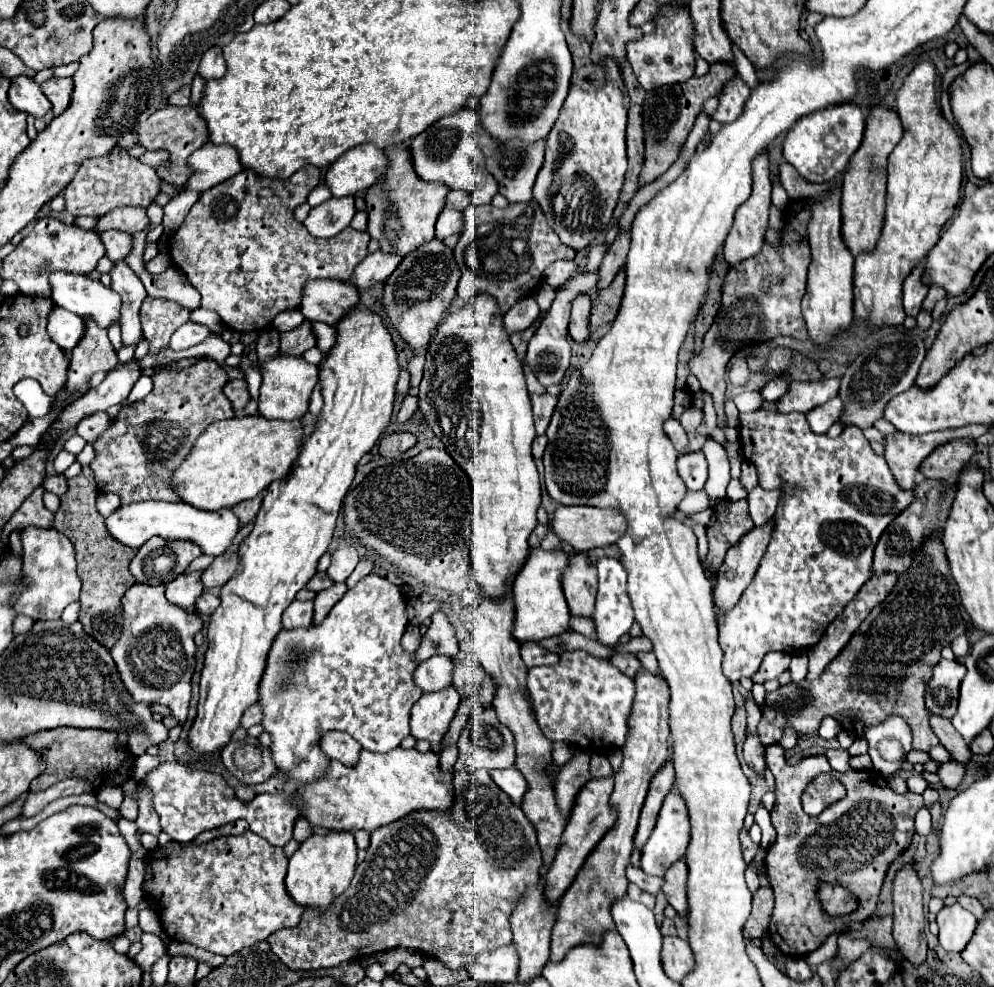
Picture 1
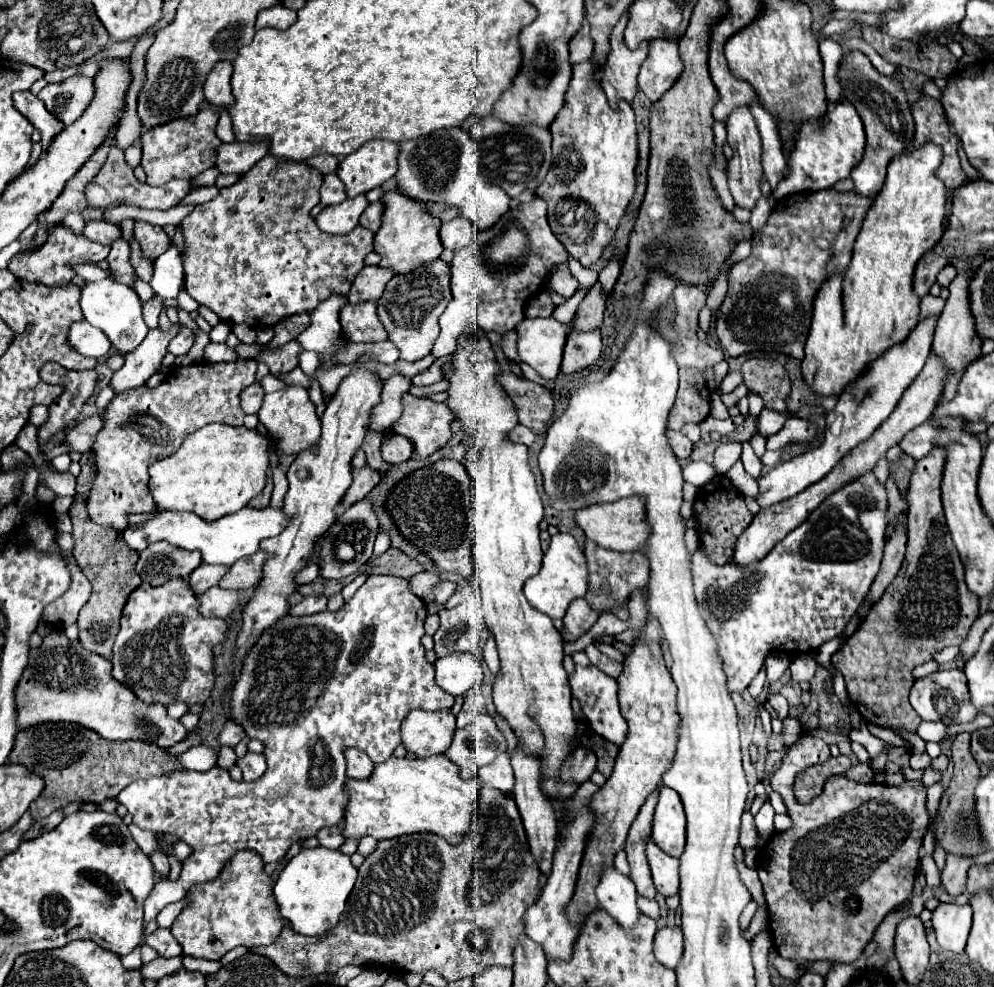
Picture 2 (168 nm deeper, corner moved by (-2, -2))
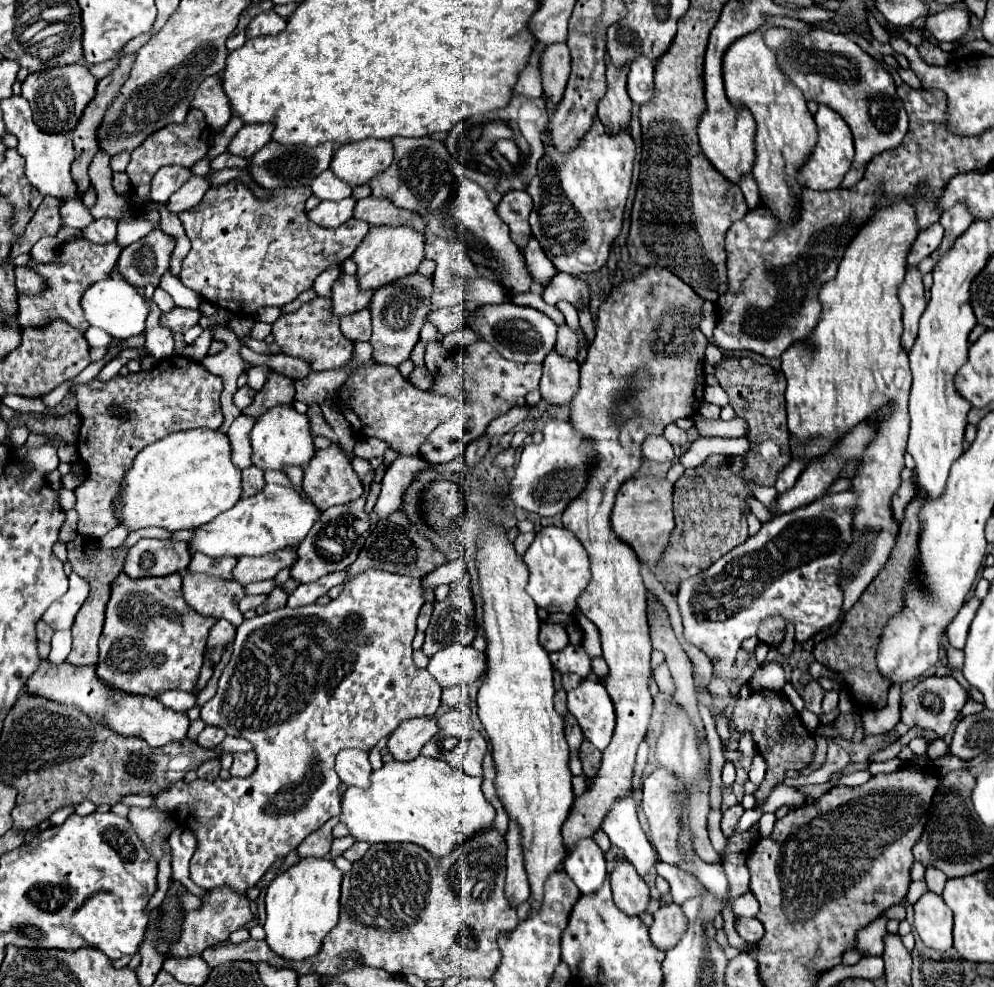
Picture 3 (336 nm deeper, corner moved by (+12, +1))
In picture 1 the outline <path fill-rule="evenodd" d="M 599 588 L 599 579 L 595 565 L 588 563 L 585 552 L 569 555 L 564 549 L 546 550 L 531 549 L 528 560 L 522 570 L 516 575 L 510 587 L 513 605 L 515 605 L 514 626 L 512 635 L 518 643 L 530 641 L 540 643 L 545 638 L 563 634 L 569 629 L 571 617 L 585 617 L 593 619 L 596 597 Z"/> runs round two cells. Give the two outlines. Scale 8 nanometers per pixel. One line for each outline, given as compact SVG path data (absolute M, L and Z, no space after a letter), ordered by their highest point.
M531 549L528 560L516 575L510 587L515 605L512 635L518 643L540 643L545 638L563 634L569 629L571 614L563 592L564 571L570 564L569 554L564 549Z
M585 552L569 555L570 564L564 571L562 585L571 617L585 617L593 619L599 579L595 565L588 563Z

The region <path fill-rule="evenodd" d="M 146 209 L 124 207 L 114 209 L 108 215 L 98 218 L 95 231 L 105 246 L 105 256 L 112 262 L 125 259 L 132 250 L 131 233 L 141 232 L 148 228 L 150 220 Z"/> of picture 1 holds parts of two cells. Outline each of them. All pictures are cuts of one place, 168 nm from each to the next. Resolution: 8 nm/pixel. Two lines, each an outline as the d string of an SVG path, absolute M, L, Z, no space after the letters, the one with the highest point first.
M124 207L114 209L108 215L98 218L95 231L97 234L115 229L126 233L141 232L148 228L150 220L146 216L146 209L138 207Z
M110 229L100 233L99 238L105 246L105 256L108 256L112 262L125 259L132 250L131 233Z

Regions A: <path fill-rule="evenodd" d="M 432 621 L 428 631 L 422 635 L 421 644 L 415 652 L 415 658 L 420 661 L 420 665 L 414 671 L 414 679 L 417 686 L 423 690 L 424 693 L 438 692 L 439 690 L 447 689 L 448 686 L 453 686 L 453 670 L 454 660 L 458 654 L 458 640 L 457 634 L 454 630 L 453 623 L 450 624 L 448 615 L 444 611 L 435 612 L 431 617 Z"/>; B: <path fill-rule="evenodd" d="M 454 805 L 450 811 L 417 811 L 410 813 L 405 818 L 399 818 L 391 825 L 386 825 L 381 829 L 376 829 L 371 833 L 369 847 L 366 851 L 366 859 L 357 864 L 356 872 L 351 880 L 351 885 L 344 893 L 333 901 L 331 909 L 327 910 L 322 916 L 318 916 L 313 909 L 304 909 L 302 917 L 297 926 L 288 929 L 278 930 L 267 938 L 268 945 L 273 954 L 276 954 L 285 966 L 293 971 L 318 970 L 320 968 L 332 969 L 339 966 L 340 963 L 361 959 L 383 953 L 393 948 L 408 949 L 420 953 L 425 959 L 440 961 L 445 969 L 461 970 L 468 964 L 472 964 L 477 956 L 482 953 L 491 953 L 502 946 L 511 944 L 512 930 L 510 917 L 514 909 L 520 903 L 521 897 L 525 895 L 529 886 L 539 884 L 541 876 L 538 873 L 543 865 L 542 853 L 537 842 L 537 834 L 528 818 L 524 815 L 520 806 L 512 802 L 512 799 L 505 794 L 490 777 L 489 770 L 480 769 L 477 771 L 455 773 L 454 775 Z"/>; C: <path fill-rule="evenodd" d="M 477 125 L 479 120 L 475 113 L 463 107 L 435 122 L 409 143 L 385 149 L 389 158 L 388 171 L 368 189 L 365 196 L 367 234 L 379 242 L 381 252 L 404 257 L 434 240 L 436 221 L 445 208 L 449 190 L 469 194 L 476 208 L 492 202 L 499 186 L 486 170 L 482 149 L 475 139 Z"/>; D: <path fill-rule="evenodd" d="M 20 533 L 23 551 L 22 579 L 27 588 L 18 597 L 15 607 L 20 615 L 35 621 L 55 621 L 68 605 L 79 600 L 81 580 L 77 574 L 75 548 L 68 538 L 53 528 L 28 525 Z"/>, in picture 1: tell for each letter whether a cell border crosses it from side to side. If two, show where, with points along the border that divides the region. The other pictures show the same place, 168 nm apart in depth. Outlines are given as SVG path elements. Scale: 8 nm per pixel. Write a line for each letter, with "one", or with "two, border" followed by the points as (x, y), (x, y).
A: two, border (454, 658), (450, 655), (435, 653), (420, 662)
B: one
C: two, border (407, 143), (406, 147), (409, 150), (415, 173), (425, 181), (439, 181), (449, 189)
D: one

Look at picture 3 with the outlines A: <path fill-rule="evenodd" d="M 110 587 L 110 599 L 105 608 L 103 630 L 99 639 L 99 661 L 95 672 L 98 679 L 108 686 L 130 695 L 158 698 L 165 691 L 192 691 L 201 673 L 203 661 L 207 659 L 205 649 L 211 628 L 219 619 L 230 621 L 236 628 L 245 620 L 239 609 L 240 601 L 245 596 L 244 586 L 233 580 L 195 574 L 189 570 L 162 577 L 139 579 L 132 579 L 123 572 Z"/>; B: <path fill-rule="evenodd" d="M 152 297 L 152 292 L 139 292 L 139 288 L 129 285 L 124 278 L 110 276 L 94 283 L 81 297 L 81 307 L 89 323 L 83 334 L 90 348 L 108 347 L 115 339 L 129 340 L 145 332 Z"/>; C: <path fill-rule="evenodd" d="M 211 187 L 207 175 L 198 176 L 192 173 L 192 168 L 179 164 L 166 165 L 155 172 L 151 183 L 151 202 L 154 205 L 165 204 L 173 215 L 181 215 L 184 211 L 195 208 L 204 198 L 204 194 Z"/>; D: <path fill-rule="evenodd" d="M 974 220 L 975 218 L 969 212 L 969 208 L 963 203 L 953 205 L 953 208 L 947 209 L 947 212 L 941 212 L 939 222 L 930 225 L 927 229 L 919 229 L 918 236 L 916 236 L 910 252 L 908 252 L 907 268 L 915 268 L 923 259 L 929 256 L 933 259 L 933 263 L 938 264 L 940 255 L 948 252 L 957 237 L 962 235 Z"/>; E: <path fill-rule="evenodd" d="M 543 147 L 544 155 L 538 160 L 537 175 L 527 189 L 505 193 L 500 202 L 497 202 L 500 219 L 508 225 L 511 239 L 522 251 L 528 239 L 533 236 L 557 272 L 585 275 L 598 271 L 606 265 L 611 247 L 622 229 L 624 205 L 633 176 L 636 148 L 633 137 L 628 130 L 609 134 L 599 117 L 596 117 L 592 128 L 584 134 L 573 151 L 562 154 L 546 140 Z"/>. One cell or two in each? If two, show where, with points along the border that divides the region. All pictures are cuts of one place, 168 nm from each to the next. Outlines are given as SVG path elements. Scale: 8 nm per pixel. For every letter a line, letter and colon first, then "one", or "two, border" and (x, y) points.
A: two, border (182, 573), (183, 598), (199, 614), (215, 616), (218, 619)
B: two, border (89, 326), (101, 328), (114, 339)
C: two, border (192, 173), (187, 181), (167, 199), (165, 204)
D: two, border (939, 222), (944, 232), (940, 244), (931, 255)
E: two, border (524, 190), (532, 199), (532, 208), (528, 216), (528, 224), (532, 235)

